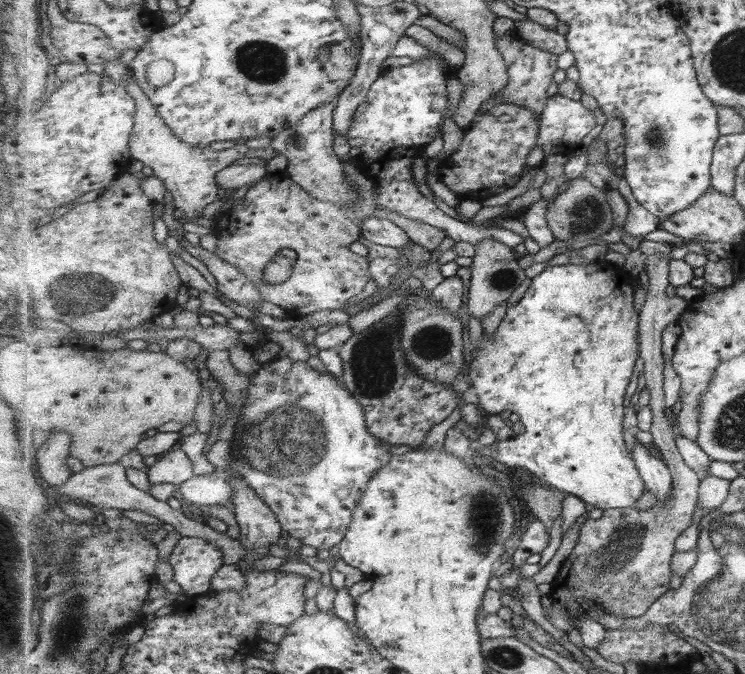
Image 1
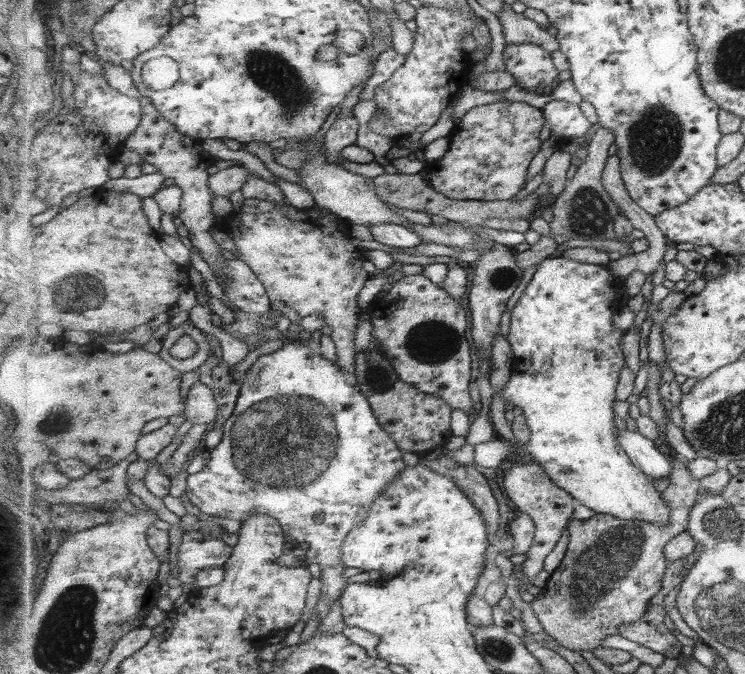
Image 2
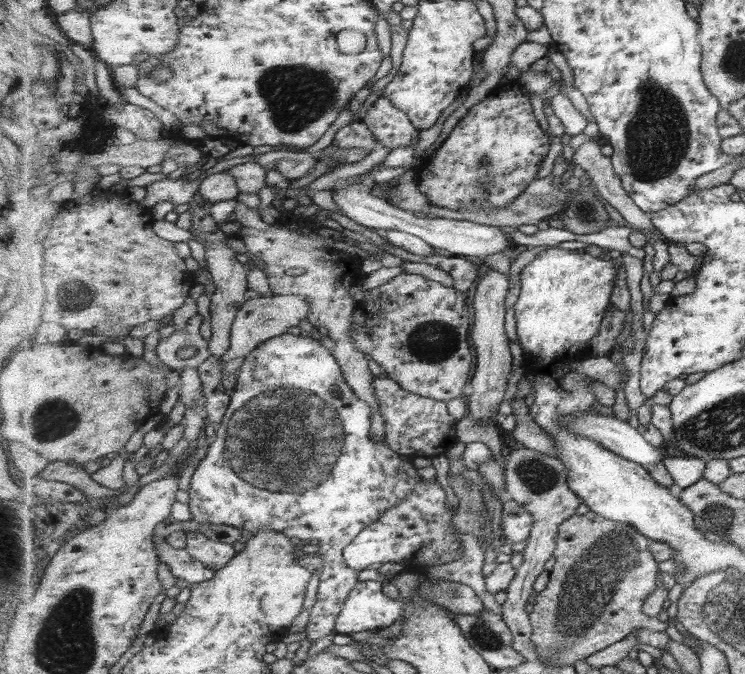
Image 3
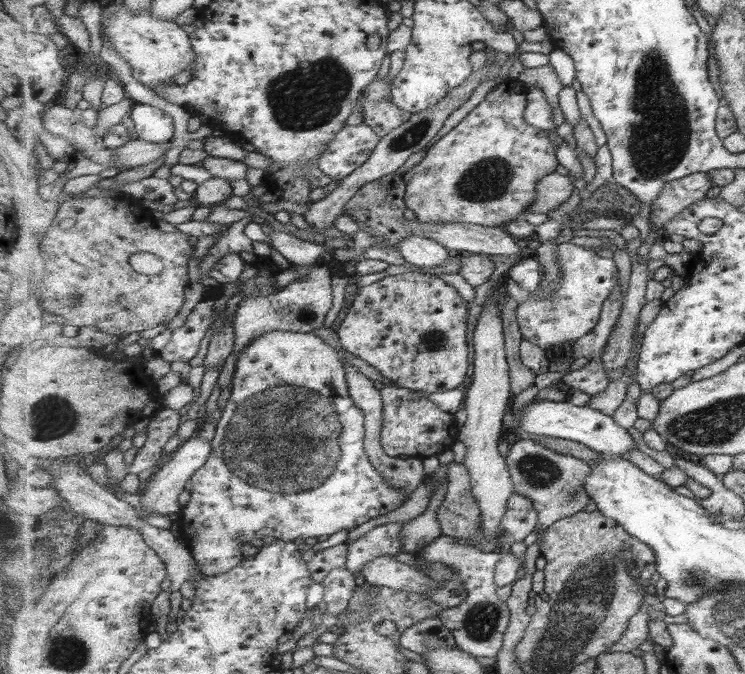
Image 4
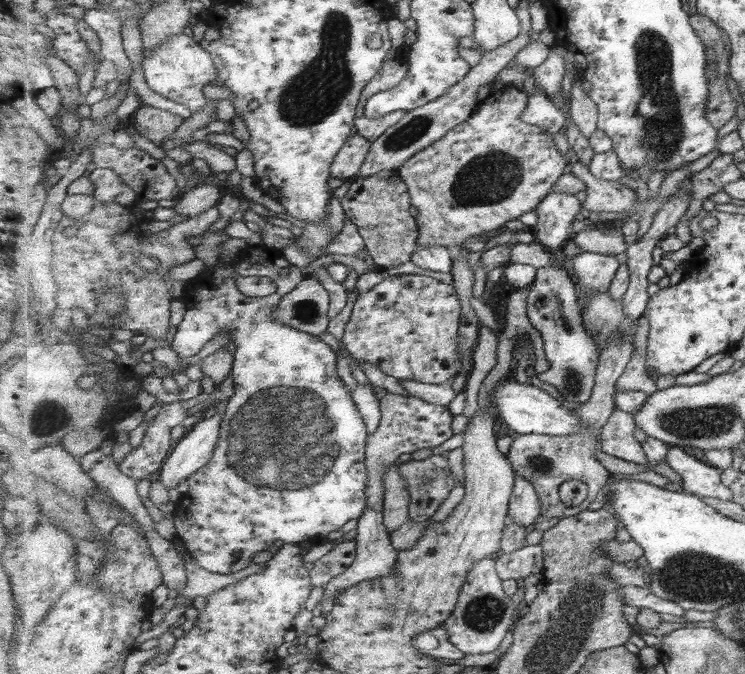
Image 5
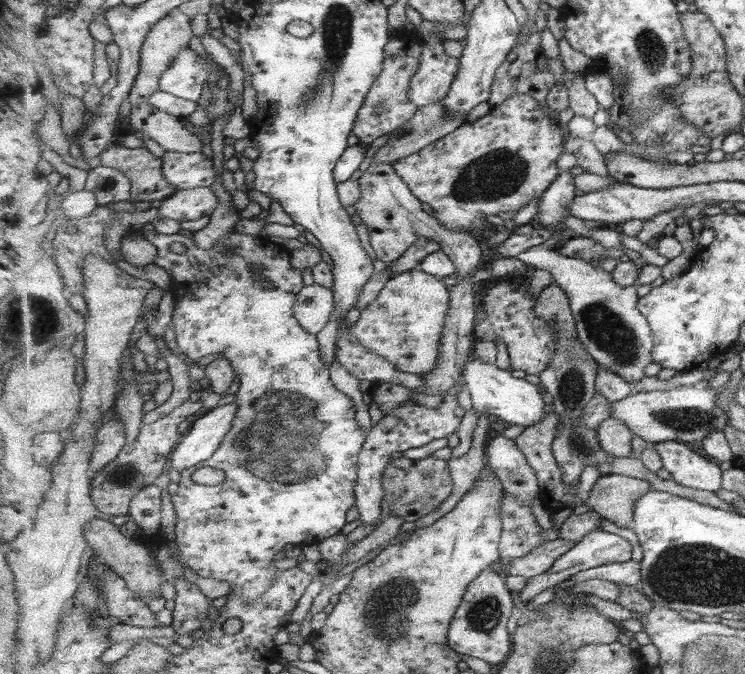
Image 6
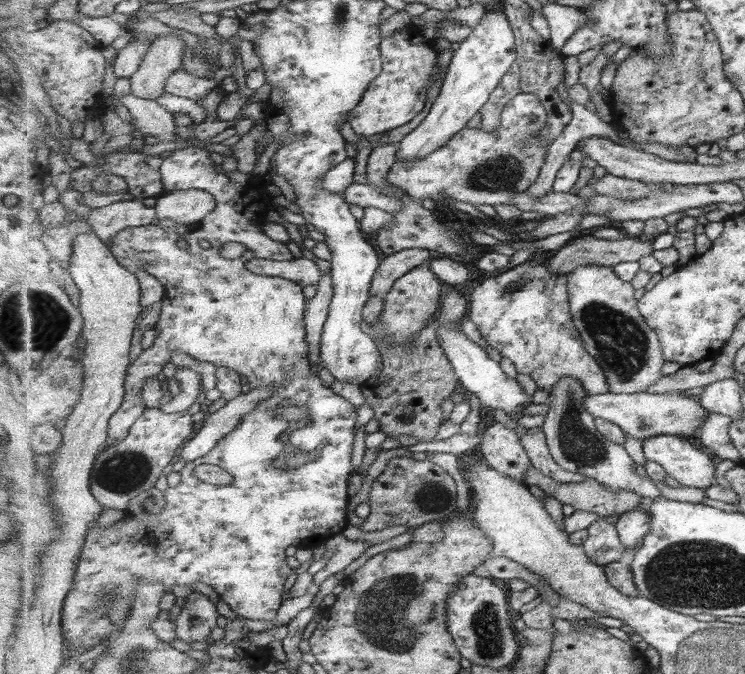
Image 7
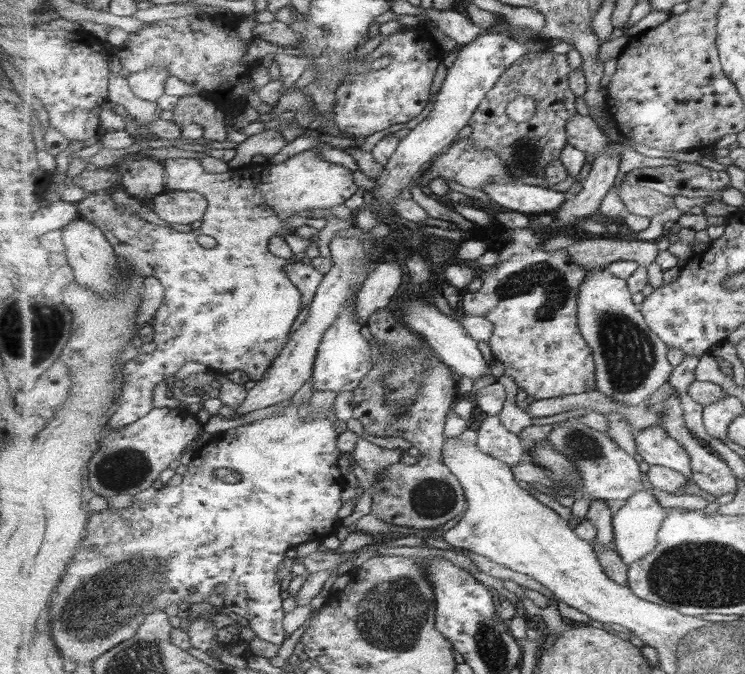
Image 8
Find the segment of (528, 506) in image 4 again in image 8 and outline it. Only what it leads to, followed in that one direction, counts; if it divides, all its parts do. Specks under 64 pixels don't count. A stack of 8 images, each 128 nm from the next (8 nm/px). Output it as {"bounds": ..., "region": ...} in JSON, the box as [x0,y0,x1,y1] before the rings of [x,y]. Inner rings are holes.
{"bounds":[478,416,528,467],"region":[[[488,416],[478,430],[478,446],[483,452],[516,467],[528,459],[525,441],[510,432],[499,416]]]}

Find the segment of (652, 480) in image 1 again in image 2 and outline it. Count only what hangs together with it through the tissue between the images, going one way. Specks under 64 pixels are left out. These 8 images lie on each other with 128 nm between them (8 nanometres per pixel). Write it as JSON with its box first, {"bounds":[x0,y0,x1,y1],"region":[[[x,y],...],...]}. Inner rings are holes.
{"bounds":[617,430,673,480],"region":[[[617,430],[617,435],[619,435],[619,443],[623,451],[651,480],[670,478],[673,463],[657,448],[653,440],[633,430]]]}

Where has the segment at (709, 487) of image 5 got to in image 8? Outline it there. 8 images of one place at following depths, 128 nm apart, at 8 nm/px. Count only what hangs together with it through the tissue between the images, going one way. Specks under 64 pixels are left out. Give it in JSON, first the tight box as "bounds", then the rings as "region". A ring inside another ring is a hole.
{"bounds":[636,426,693,478],"region":[[[651,426],[636,434],[638,454],[650,465],[659,464],[693,478],[693,464],[687,449],[671,438],[663,426]]]}

